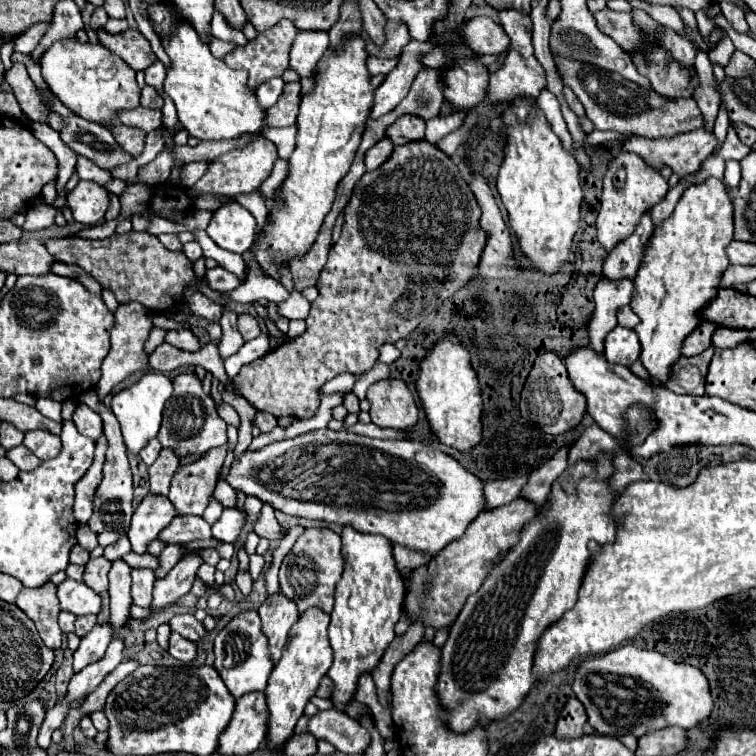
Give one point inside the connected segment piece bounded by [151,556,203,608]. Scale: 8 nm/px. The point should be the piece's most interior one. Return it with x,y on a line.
178,582

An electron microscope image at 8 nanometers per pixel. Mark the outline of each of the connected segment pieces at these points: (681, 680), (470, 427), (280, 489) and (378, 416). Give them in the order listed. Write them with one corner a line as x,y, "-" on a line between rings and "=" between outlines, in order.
629,644
605,656
587,658
575,674
573,690
587,710
589,724
599,734
615,738
623,734
641,738
669,726
689,730
709,718
715,706
709,680
699,668
673,662
661,652
641,650
=
445,332
435,348
421,362
417,392
433,434
461,452
469,452
481,440
481,390
469,364
469,352
459,344
453,332
=
321,428
317,432
309,432
303,436
297,436
293,440
283,440
277,444
269,444
257,452
249,452
245,450
243,456
239,460
233,462
231,472
227,476
227,482
235,488
241,490
245,494
253,494
263,502
269,502
273,508
285,512
285,514
295,514
295,516
303,516
303,518
313,518
313,520
327,520
327,522
335,522
339,526
351,524
355,530
359,532
367,532
367,534
381,534
385,538
389,538
395,544
401,544
413,552
421,552
421,554
429,554
429,556
437,556
439,550
443,550
449,542
461,538
467,530
467,526
477,518
479,512
485,510
485,492
483,492
483,482
471,474
461,462
457,462
453,456
435,450
431,446
425,446
417,440
375,440
375,438
365,438
359,434
351,434
347,430
339,430
333,432
329,428
=
385,378
369,386
367,400
371,402
371,420
381,428
409,430
419,420
419,410
411,390
403,380

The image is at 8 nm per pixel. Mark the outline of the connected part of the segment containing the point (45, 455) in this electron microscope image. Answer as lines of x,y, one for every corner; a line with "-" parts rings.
33,430
25,434
23,444
41,460
51,460
61,452
61,438
53,432
45,432
45,430

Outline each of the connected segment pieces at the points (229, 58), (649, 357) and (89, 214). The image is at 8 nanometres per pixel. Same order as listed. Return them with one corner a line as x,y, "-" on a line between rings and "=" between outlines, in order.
279,20
273,28
259,32
255,40
249,40
245,46
237,46
235,50
231,50
225,56
225,64
231,68
237,68
237,70
245,70
249,74
247,86
251,90
257,90
259,84
271,80
275,76
281,76
289,68
289,50
293,46
293,38
297,36
297,32
299,30
293,26
291,20
=
707,178
703,184
689,186
683,192
681,200
677,202
673,214
661,224
661,228
655,228
647,244
643,266
639,268
639,274
633,280
637,296
633,296
631,300
633,312
641,318
641,322
635,326
643,346
639,358
653,376
653,380
665,380
665,376
669,376
669,364
673,364
673,360
681,356
679,352
681,342
697,326
697,316
693,316
693,312
697,312
697,308
701,308
701,304
705,304
705,300
709,300
709,296
713,296
713,292
719,288
719,276
729,266
729,260
725,256
725,246
731,240
733,240
733,202
725,182
719,178
=
79,182
67,194
67,204
77,222
81,222
85,226
93,226
99,220
103,220
103,216
107,212
109,194
97,182

